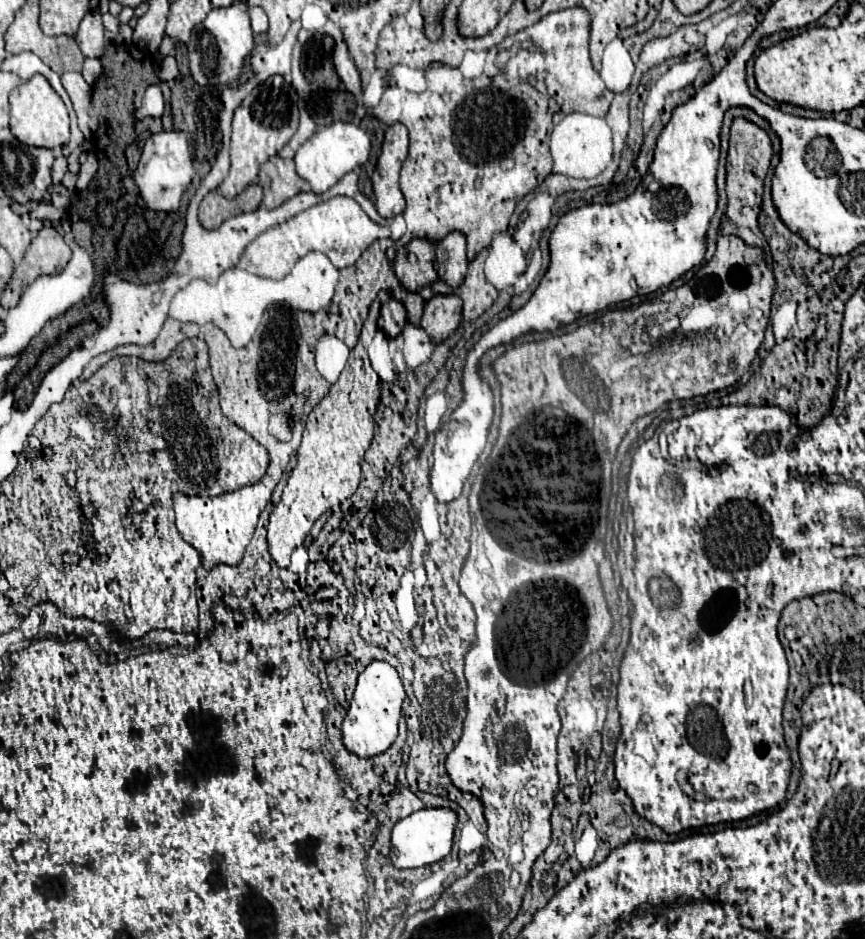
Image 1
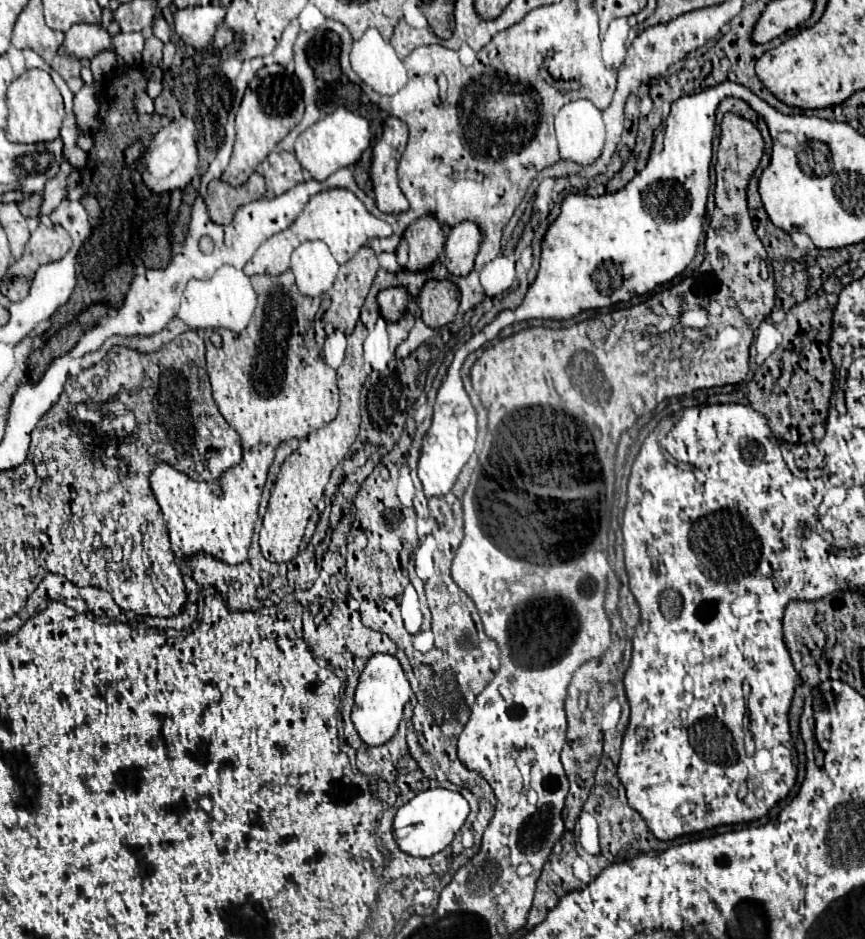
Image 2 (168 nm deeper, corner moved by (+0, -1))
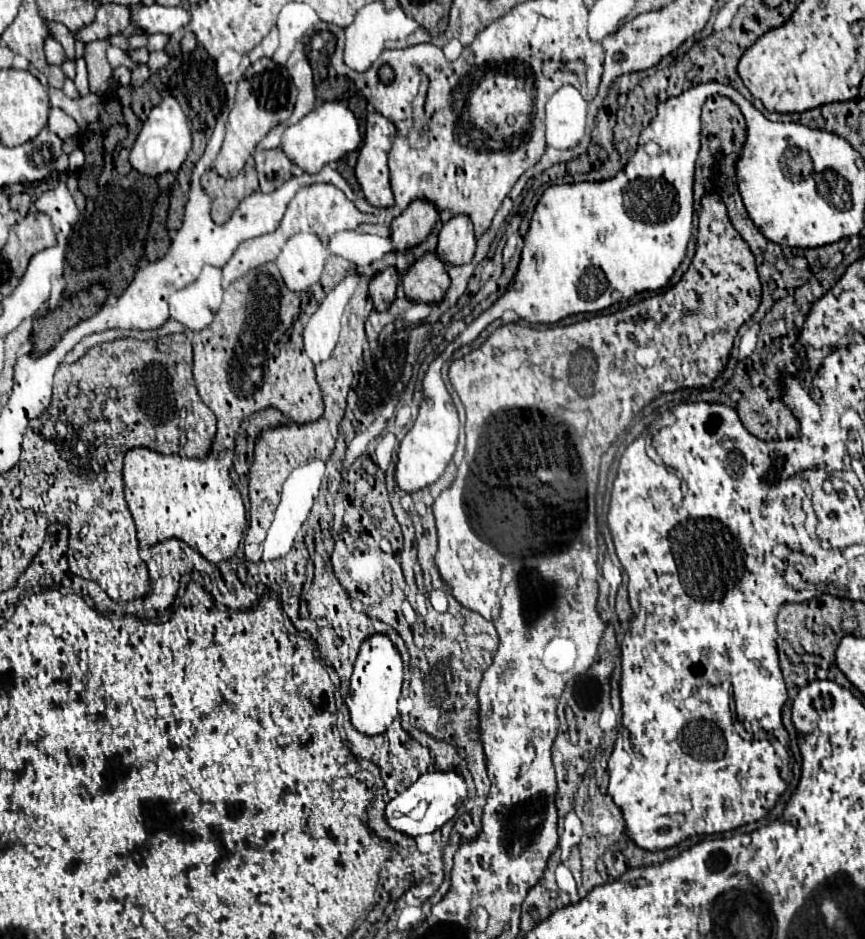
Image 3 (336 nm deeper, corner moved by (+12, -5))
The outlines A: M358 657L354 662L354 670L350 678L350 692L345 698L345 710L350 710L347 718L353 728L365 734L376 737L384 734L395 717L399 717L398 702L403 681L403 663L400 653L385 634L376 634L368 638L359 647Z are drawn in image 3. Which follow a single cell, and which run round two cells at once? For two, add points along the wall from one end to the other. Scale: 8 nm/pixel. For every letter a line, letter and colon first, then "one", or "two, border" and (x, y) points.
A: one

